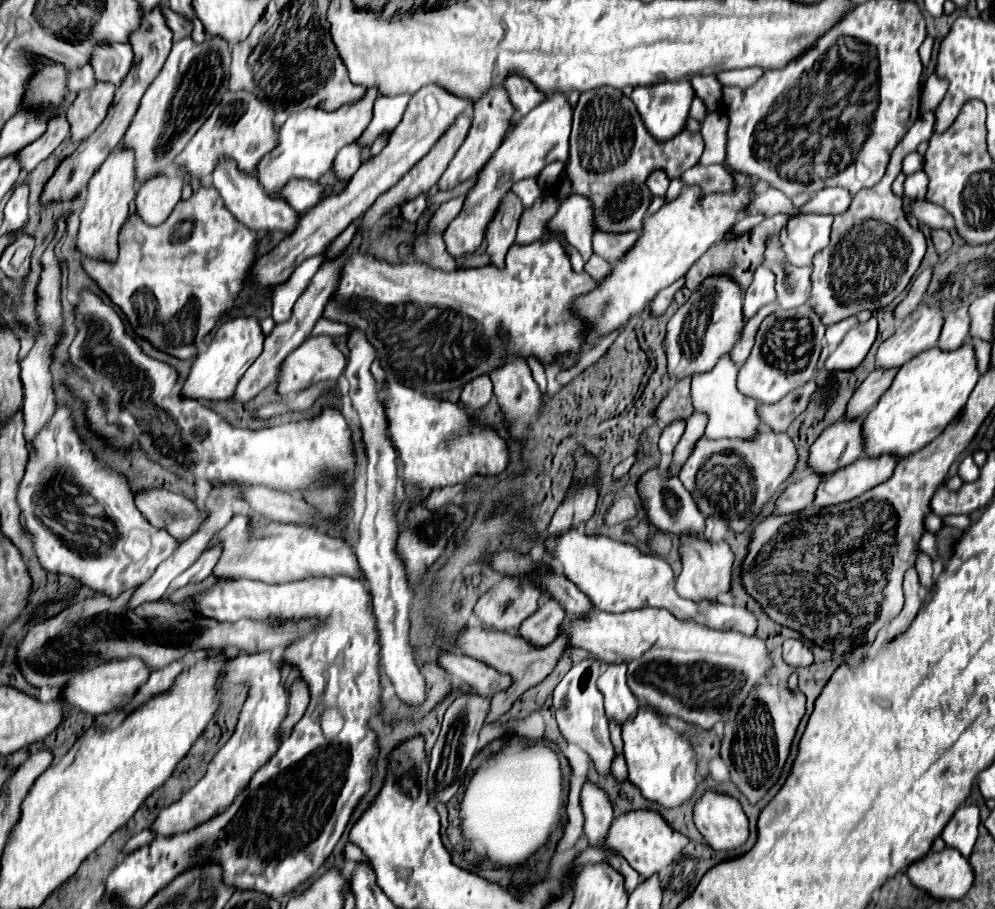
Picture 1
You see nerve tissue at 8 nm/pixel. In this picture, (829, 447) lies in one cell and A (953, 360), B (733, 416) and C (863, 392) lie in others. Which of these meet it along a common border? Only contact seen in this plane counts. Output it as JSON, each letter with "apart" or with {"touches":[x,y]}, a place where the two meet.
{"A":{"touches":[861,438]},"B":"apart","C":{"touches":[852,419]}}

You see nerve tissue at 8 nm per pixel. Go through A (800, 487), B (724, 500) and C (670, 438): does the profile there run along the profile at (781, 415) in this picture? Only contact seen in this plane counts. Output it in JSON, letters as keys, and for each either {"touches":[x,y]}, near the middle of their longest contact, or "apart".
{"A":"apart","B":{"touches":[773,429]},"C":"apart"}

